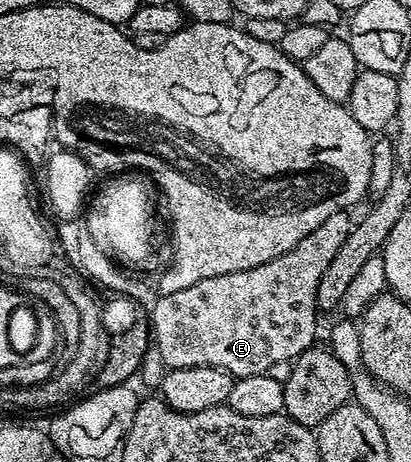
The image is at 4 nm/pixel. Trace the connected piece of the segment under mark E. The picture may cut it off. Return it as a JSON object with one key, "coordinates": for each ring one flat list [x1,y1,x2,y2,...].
{"coordinates":[[346,211,328,215,328,219,324,219,324,223,320,223,314,231,304,235,304,239,300,239,287,253,276,255,276,259,268,259,268,263,260,263,260,267,252,267,248,271,232,271,232,275,216,275,212,279,200,279,200,283,192,283,192,287,184,287,184,291,172,291,172,295,158,297,155,300,154,310,151,311,150,317,148,316,148,325,152,330,153,348,155,350,158,348,158,357,163,361,163,366,166,369,175,369,176,367,204,367,207,365,228,371,237,379,248,375,269,373,272,363,293,362,294,358,311,348,315,344,314,336,318,333,317,315,319,316,320,310,317,303,320,279,324,275,324,271,328,271,328,263,332,263,332,259,336,259,336,251,340,251,340,247,344,247,344,239,348,239,352,228,350,215]]}

